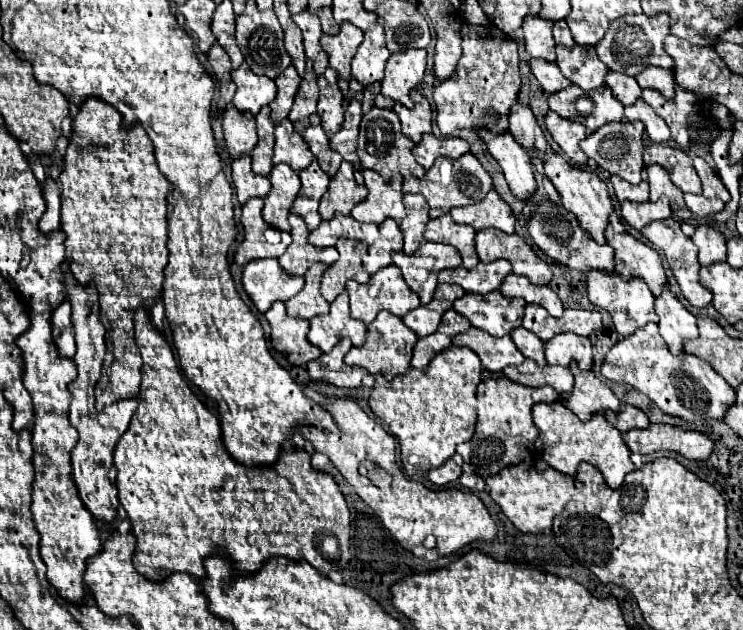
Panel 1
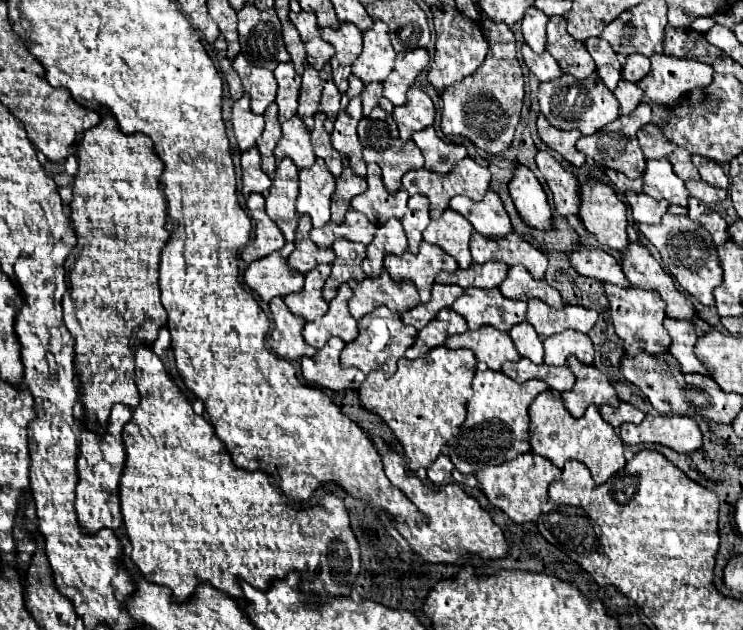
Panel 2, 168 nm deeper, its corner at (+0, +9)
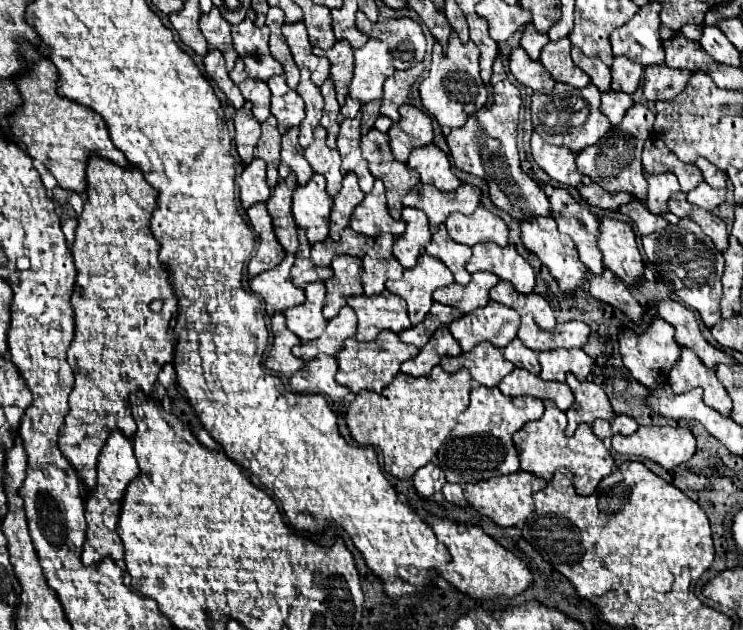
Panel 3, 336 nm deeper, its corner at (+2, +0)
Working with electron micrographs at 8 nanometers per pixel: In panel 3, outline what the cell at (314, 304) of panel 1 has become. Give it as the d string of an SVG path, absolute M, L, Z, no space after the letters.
M315 281L307 285L305 289L307 301L303 305L297 305L295 309L287 309L287 327L301 339L301 341L315 341L325 325L327 319L323 317L323 305L325 305L325 285L323 281Z

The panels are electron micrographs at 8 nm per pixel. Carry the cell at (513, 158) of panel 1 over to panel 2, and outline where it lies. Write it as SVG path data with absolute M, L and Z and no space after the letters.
M525 164L513 166L513 178L509 182L511 198L517 206L519 216L533 228L547 230L551 226L551 208L547 194L539 184L537 176Z

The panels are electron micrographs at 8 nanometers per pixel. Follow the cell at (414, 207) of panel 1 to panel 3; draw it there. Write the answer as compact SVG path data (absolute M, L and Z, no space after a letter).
M403 207L401 219L407 225L407 233L395 241L393 257L405 269L411 269L417 263L417 257L423 253L423 247L431 241L431 231L429 231L427 215L419 209Z

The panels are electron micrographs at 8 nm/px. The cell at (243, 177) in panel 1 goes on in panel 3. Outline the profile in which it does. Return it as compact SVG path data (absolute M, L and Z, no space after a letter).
M253 159L251 165L247 165L239 177L241 205L243 209L249 209L259 201L267 201L269 195L271 191L265 183L265 163L261 159Z

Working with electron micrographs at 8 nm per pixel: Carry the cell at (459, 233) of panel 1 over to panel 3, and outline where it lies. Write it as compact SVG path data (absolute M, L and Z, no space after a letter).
M439 225L439 231L433 235L425 253L441 259L451 269L457 283L461 283L461 285L469 283L471 275L465 271L465 263L471 257L471 247L451 241L451 237L445 231L445 225Z

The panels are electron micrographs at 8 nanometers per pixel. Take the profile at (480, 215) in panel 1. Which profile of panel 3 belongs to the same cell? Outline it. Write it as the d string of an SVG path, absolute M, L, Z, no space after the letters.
M477 207L477 211L469 217L453 213L453 217L445 221L445 227L453 241L469 247L477 245L479 241L493 241L497 245L507 245L509 229L505 221L483 207Z

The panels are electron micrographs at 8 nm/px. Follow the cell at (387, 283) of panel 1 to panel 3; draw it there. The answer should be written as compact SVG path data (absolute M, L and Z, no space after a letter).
M383 291L375 297L349 297L347 305L355 311L359 319L357 335L359 341L373 341L383 329L391 329L395 333L411 327L407 305L401 297Z

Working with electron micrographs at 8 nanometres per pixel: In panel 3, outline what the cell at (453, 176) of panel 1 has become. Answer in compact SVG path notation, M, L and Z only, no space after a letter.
M419 183L415 185L415 189L411 189L411 193L403 197L403 205L425 211L425 215L429 217L429 229L431 233L435 233L451 213L471 215L477 209L479 199L481 191L467 183L459 185L455 191L439 191L435 189L435 185Z

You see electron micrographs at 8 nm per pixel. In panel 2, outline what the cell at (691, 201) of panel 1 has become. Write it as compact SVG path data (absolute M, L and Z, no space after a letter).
M687 180L685 182L689 194L697 200L701 200L703 204L707 206L713 206L717 202L723 202L727 198L727 190L719 190L719 188L713 188L709 184L705 184L703 180Z

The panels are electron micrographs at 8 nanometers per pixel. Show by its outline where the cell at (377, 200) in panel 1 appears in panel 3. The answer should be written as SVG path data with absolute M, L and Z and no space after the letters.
M379 179L375 181L373 191L369 195L365 195L361 205L355 207L349 227L353 231L369 235L369 237L377 237L381 233L391 233L391 235L399 237L405 233L403 221L395 221L387 211L385 187Z

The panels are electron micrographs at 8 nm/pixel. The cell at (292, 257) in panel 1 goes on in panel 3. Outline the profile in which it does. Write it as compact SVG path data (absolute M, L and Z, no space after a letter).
M299 229L299 249L295 253L295 265L291 269L291 279L299 289L305 289L307 283L313 283L319 279L317 267L311 263L309 251L311 251L311 245L305 237L305 231Z

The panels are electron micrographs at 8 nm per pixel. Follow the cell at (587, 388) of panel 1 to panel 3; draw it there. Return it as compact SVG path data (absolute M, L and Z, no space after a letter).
M567 375L567 385L575 395L575 403L567 411L567 429L565 429L567 437L571 437L581 423L593 423L595 419L605 421L615 419L615 411L611 409L611 403L601 385L591 381L581 383L571 375Z

